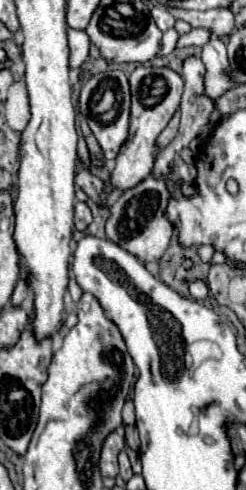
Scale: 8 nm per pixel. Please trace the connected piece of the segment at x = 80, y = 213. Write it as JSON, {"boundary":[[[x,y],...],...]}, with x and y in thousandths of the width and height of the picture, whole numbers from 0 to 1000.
{"boundary":[[[309,412],[309,420],[301,420],[301,457],[309,457],[309,465],[325,473],[341,473],[366,453],[374,453],[374,433],[366,433],[358,416],[350,412]]]}

